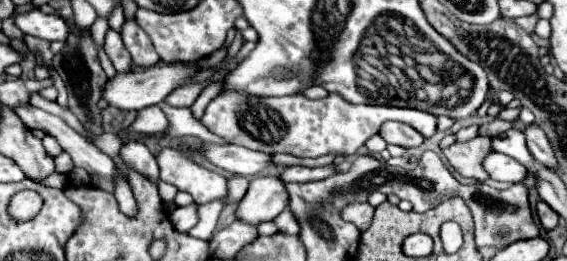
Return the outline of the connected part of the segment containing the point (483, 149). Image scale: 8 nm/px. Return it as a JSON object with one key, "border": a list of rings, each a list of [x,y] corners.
{"border":[[[473,138],[469,142],[455,142],[453,146],[445,148],[443,154],[449,160],[449,164],[465,178],[473,178],[477,182],[485,182],[489,176],[483,170],[481,162],[491,152],[491,140],[489,138]]]}

